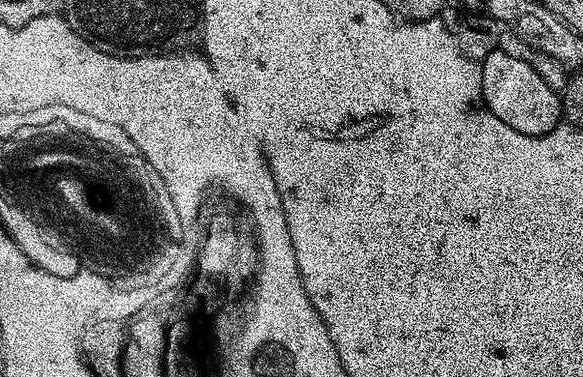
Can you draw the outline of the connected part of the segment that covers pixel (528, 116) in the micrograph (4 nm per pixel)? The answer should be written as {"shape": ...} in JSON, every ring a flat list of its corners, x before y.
{"shape":[[498,50,490,52,481,62,481,90,486,108,505,126,513,126,517,134,540,136,549,134,561,122,563,106,560,93,554,92,545,78,521,58]]}

